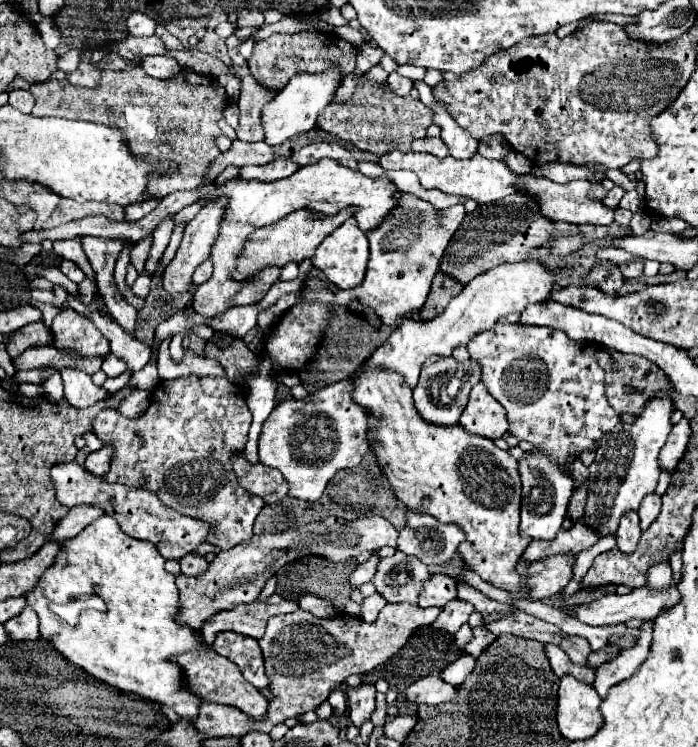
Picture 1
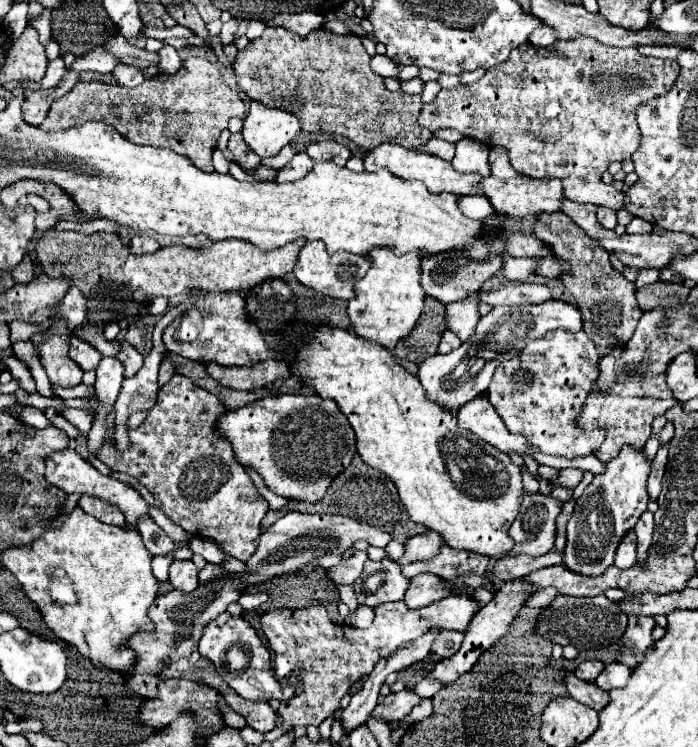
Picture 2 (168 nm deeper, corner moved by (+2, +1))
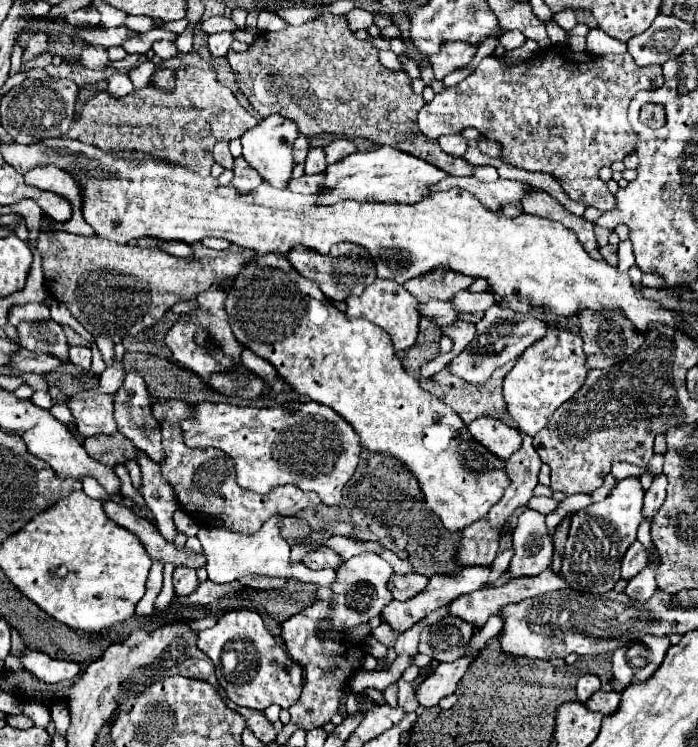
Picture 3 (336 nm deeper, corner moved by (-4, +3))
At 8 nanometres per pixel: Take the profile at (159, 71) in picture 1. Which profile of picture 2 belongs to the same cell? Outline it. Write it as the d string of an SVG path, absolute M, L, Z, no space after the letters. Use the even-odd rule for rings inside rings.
M118 65L114 69L114 77L118 79L118 85L122 85L122 87L136 87L144 81L142 69L134 67L134 65Z

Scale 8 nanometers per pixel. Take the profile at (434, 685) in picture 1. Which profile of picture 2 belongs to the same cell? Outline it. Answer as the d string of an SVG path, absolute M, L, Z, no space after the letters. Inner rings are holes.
M404 689L404 691L400 691L400 693L390 693L390 695L384 699L384 703L380 703L380 705L372 711L372 715L374 715L374 717L382 717L382 719L388 721L388 723L400 721L400 719L402 719L404 715L408 715L410 709L412 709L414 705L418 705L418 703L422 703L422 697L418 697L412 689Z

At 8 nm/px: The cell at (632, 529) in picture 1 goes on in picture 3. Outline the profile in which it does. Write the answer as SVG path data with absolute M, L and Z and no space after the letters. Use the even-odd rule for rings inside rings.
M640 541L632 543L622 559L622 579L630 581L632 577L636 577L646 567L646 563L648 563L648 555L640 545Z

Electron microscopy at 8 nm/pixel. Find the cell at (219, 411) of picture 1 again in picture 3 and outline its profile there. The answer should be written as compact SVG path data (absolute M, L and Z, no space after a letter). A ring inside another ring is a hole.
M166 399L152 405L152 415L162 423L162 445L166 459L160 465L162 475L172 483L176 497L182 509L194 517L200 525L208 527L226 527L242 533L256 533L272 515L286 513L296 515L306 507L316 507L320 497L316 493L306 493L296 485L282 485L269 493L255 493L242 489L234 477L232 459L220 449L190 449L182 441L182 431L178 429L180 421L192 415L192 409L184 401Z

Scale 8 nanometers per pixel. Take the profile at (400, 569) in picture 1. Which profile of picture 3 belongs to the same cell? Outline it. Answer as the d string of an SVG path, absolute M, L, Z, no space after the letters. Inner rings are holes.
M362 553L348 561L344 561L336 569L336 581L332 583L330 607L332 613L328 617L330 627L334 631L346 631L360 623L368 623L372 617L378 617L380 611L392 601L392 593L388 589L388 579L392 577L390 565L374 553Z

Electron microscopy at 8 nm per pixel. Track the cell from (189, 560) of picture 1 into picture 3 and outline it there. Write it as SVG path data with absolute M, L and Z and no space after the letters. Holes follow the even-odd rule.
M176 567L174 569L174 593L176 595L190 595L198 587L198 577L194 569L188 567Z

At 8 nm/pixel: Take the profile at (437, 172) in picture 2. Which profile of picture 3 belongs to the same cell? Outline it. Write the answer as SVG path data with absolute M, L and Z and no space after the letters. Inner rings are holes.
M380 147L370 153L352 153L338 163L328 165L322 181L322 189L326 197L340 195L340 199L354 199L360 203L378 201L378 203L416 203L424 195L428 195L428 187L444 179L446 173L436 169L434 165L426 165L426 161L406 155L394 147Z

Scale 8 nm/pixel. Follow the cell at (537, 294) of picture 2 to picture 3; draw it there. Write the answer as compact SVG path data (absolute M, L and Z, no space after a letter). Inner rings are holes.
M462 291L462 293L456 293L456 297L452 297L450 303L460 313L480 313L480 311L484 313L486 309L490 309L494 305L494 295L488 291L484 291L484 293Z

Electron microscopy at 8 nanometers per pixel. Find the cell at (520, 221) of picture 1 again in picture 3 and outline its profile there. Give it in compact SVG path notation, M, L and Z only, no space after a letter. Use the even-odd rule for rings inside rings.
M436 269L422 277L410 279L404 283L406 291L414 295L418 301L450 301L458 291L464 291L472 285L472 277L466 277L462 273L454 273L450 269Z

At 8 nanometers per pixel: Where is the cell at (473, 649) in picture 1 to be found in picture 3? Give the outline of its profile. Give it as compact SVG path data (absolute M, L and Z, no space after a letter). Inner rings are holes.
M474 655L460 657L452 663L440 663L416 689L416 699L422 707L434 707L438 701L446 695L452 695L456 691L458 681L466 673L468 665L474 661Z

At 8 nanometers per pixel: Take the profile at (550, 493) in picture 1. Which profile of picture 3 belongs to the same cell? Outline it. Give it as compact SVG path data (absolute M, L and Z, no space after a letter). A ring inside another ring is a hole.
M524 509L512 537L516 551L508 569L512 577L534 577L550 567L554 545L542 513Z

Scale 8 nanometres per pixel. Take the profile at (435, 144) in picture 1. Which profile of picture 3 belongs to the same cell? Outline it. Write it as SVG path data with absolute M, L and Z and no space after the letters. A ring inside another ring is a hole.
M454 133L454 135L444 135L438 139L442 151L450 153L450 155L456 155L456 157L462 157L468 149L468 139L464 139L460 133Z

